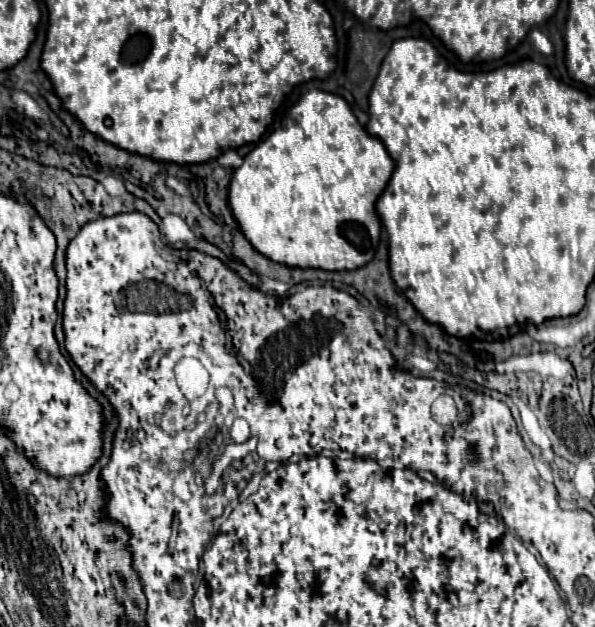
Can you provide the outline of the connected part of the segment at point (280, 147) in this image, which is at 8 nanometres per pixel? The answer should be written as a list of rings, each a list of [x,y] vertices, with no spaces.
[[[309,90],[287,112],[281,126],[261,140],[235,170],[229,186],[229,206],[245,238],[269,260],[293,268],[355,270],[375,256],[381,230],[375,202],[387,186],[393,168],[395,162],[383,142],[367,134],[345,98]]]

